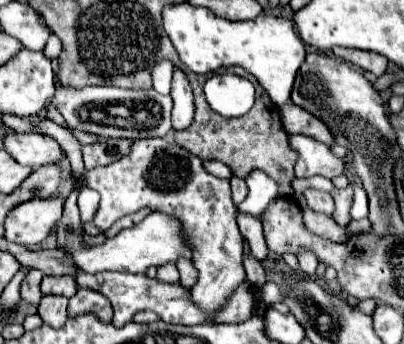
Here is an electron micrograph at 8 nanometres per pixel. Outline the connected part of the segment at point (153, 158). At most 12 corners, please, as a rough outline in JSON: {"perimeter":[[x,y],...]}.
{"perimeter":[[167,139],[85,171],[107,229],[143,207],[193,247],[191,299],[221,309],[245,279],[229,179]]}

